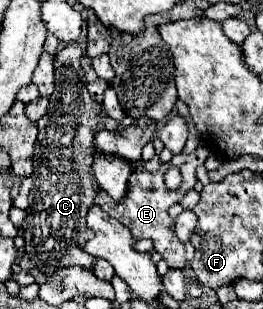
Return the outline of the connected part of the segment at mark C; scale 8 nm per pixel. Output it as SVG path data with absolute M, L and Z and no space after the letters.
M64 43L54 57L56 87L50 95L48 111L38 121L38 139L34 149L34 173L30 189L30 205L26 209L24 227L24 251L42 273L56 273L62 267L80 265L92 269L96 257L86 253L80 245L92 239L92 231L86 225L86 215L98 195L96 177L92 173L92 141L100 129L102 103L94 101L88 93L84 69L80 67L82 49L78 43Z

